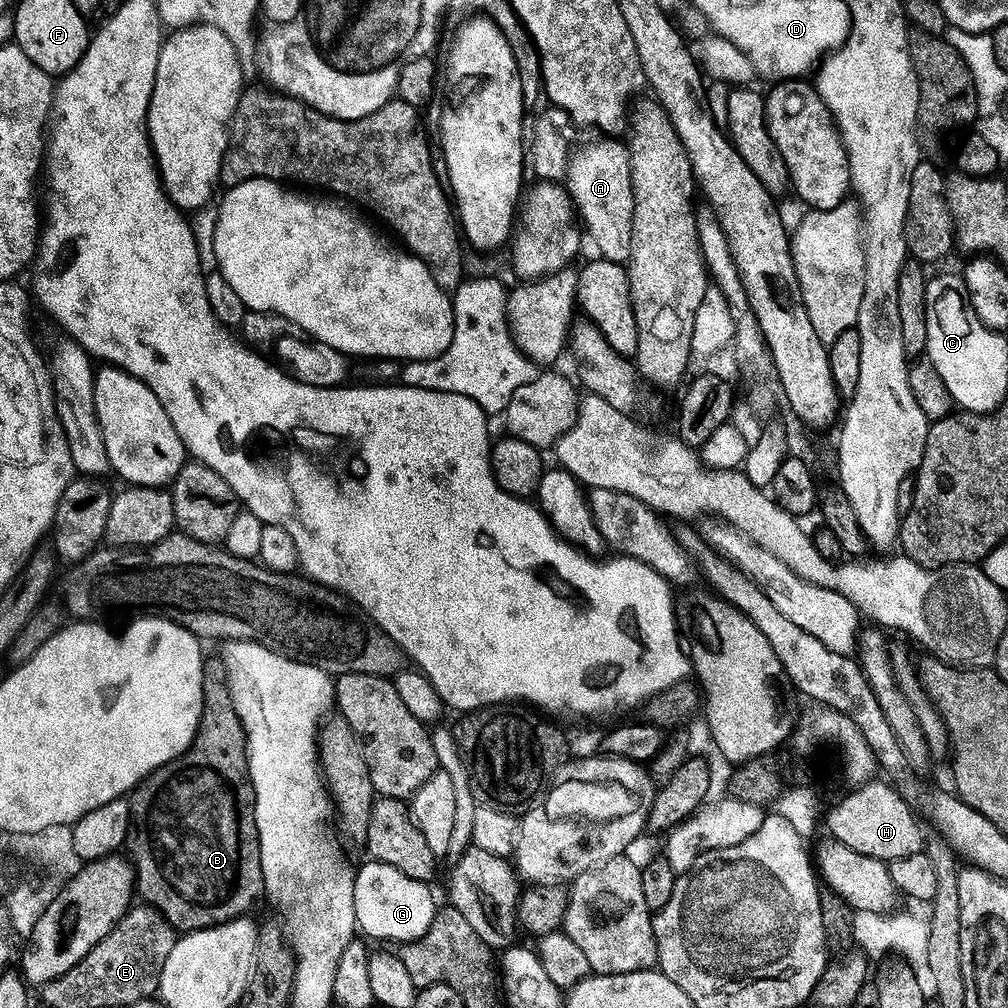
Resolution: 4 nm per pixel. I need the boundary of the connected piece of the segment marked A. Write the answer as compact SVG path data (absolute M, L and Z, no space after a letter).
M600 138L585 148L577 147L568 161L566 187L578 209L583 227L596 239L596 248L605 260L624 264L630 254L634 194L632 167L627 147L616 138Z

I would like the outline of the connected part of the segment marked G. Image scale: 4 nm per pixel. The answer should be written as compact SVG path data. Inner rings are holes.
M373 859L367 863L355 869L354 910L359 931L365 932L365 937L373 936L376 940L407 942L422 938L438 911L438 903L428 889L431 887L423 880L402 874L389 864Z

